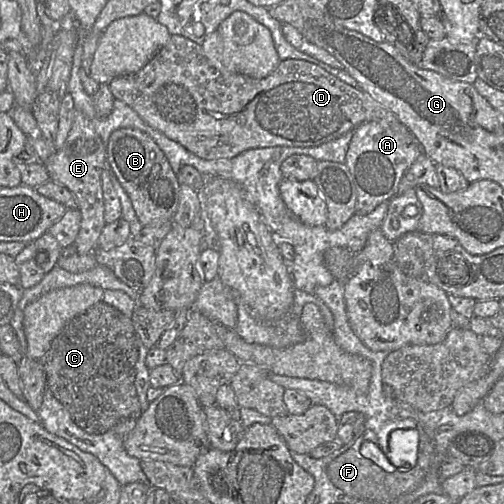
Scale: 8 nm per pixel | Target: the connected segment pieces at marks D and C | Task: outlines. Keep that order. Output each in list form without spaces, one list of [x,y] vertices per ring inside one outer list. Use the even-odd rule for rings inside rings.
[[[172,35],[168,43],[161,48],[141,70],[134,74],[122,75],[115,78],[109,83],[109,88],[116,99],[123,101],[125,104],[133,108],[149,126],[160,131],[169,139],[178,142],[188,151],[205,160],[234,158],[242,152],[250,149],[274,146],[318,146],[325,142],[334,140],[350,131],[354,131],[359,125],[370,121],[387,122],[388,125],[399,125],[399,123],[401,123],[392,112],[382,107],[360,87],[353,87],[343,82],[318,65],[305,60],[281,60],[278,67],[267,77],[262,79],[255,79],[239,73],[222,72],[208,62],[201,44],[195,43],[181,35]]]
[[[100,301],[70,320],[39,359],[46,374],[47,388],[68,410],[71,418],[89,434],[104,434],[125,419],[138,419],[141,405],[135,388],[136,363],[139,359],[138,335],[131,318]]]

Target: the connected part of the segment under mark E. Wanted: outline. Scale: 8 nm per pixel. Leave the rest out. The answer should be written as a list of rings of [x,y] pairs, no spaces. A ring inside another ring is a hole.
[[[76,110],[68,137],[59,149],[56,149],[45,162],[50,180],[68,188],[77,202],[82,220],[73,249],[78,255],[85,255],[98,248],[100,235],[106,225],[104,219],[104,198],[102,190],[102,172],[107,167],[106,147],[95,131],[91,120]]]

